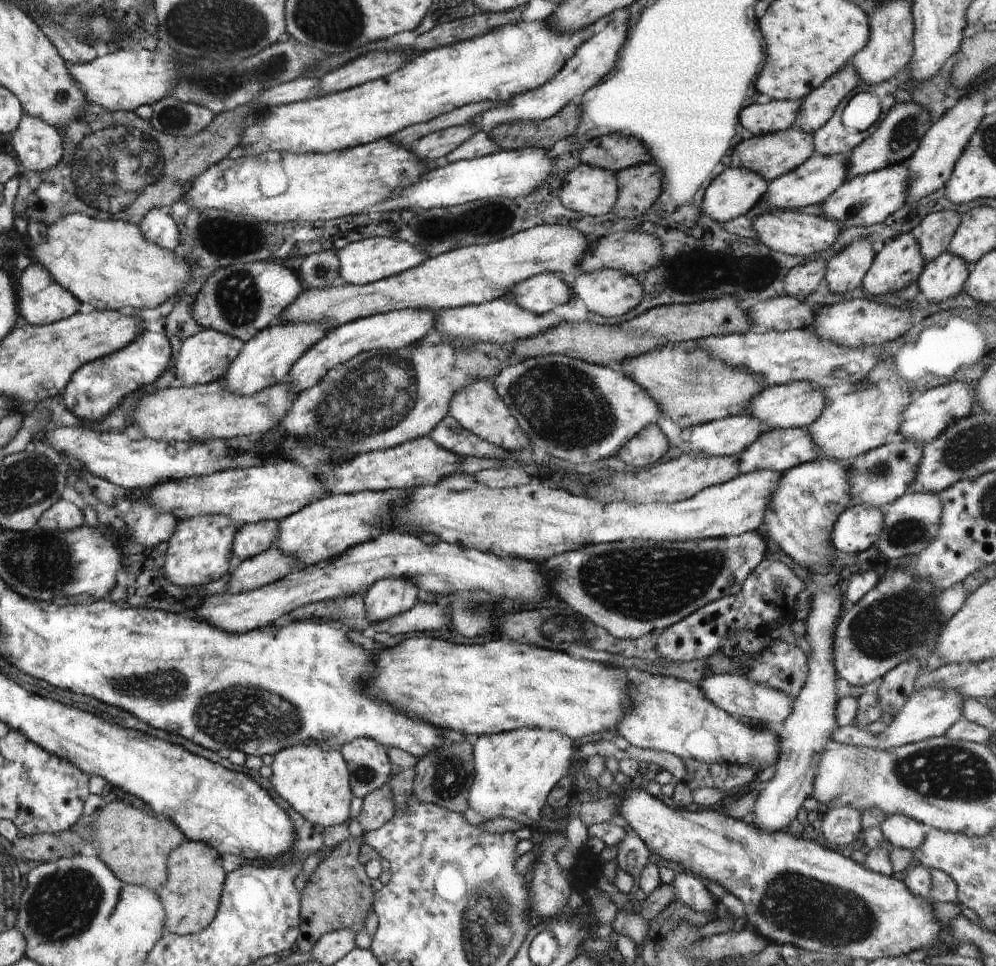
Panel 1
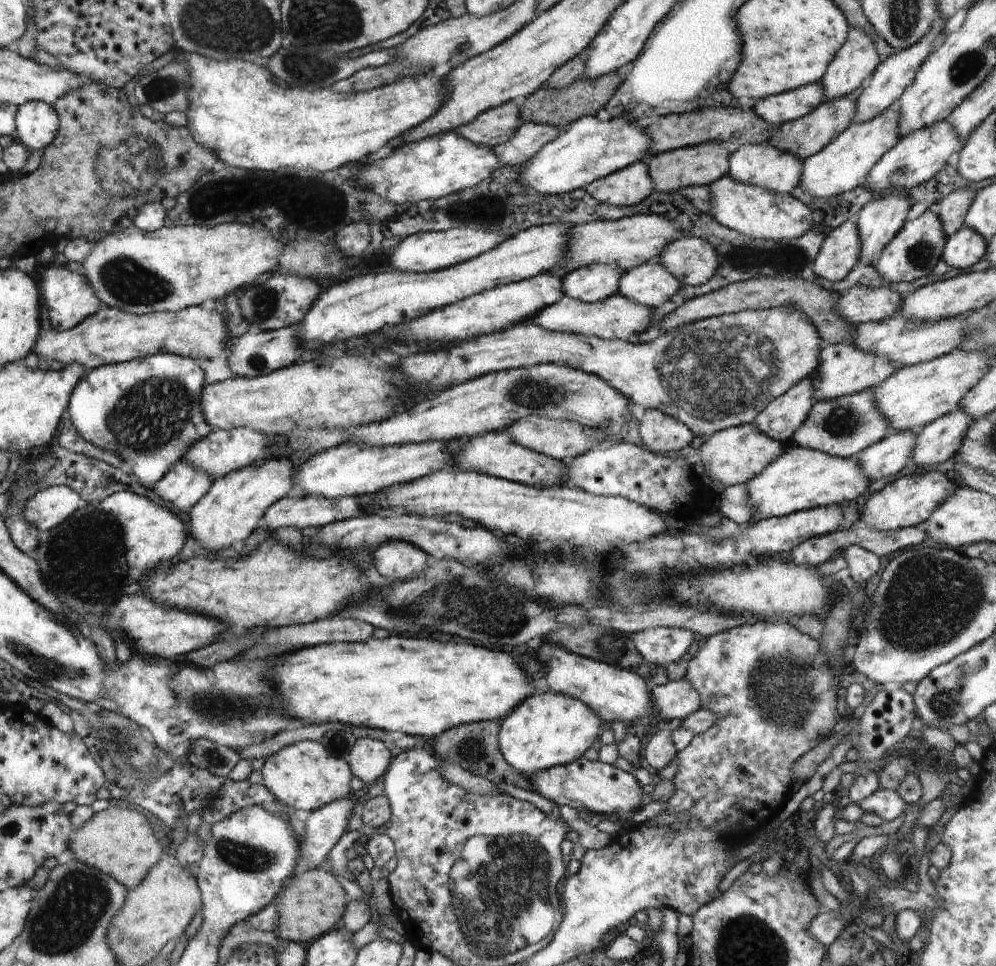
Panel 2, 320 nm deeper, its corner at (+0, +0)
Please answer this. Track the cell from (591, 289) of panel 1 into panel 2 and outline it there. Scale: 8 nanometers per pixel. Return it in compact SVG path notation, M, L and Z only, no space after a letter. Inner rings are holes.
M656 260L624 272L620 279L618 295L655 309L672 298L681 284Z

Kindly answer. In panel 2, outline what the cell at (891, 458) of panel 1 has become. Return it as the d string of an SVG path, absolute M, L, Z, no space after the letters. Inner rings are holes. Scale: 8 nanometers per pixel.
M964 409L945 414L916 433L913 460L920 466L936 466L954 458L974 418Z

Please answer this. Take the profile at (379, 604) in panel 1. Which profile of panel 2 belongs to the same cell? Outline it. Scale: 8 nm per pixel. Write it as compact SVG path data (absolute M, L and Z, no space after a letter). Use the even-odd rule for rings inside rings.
M388 541L372 552L378 572L392 584L410 580L422 572L428 555L406 541Z

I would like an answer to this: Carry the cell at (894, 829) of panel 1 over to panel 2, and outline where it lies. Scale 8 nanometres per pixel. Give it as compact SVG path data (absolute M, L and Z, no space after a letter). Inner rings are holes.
M878 789L870 796L864 797L857 804L863 812L870 812L880 816L884 821L898 818L906 809L906 803L900 798L897 791Z

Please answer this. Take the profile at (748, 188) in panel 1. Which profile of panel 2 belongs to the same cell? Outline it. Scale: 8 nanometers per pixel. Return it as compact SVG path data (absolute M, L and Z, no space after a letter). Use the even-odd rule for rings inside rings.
M753 141L741 143L739 148L729 156L728 172L732 178L743 183L758 185L775 193L791 193L799 186L804 159L778 150L767 142Z

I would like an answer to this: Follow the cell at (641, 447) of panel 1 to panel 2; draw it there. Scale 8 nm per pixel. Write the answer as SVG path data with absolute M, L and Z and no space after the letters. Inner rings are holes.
M646 409L639 433L646 448L655 453L676 452L688 446L695 437L683 422L654 409Z

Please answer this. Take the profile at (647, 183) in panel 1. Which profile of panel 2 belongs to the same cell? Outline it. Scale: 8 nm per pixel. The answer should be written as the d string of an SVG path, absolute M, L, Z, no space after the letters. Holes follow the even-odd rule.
M710 141L650 156L647 159L647 165L651 181L655 186L653 190L660 192L680 191L684 187L710 185L715 180L729 174L730 155L721 141Z

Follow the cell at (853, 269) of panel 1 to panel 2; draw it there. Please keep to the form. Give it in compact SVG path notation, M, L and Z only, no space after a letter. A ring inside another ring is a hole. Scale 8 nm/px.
M886 194L872 199L859 210L855 220L861 238L861 263L871 263L872 254L880 252L905 225L913 205L905 196Z

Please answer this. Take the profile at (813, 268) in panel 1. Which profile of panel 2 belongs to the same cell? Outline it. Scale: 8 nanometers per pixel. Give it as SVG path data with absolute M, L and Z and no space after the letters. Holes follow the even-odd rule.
M856 220L844 221L824 239L813 271L826 280L842 280L861 260L861 238Z

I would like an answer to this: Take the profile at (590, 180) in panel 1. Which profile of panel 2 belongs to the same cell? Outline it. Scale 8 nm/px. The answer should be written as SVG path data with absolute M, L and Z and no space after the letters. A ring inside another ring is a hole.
M638 161L622 170L591 182L586 192L598 202L612 206L636 206L655 188L647 161Z

